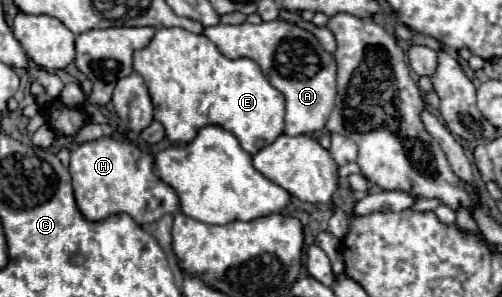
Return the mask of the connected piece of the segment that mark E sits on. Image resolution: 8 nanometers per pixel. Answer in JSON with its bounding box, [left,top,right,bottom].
[134,27,284,155]

